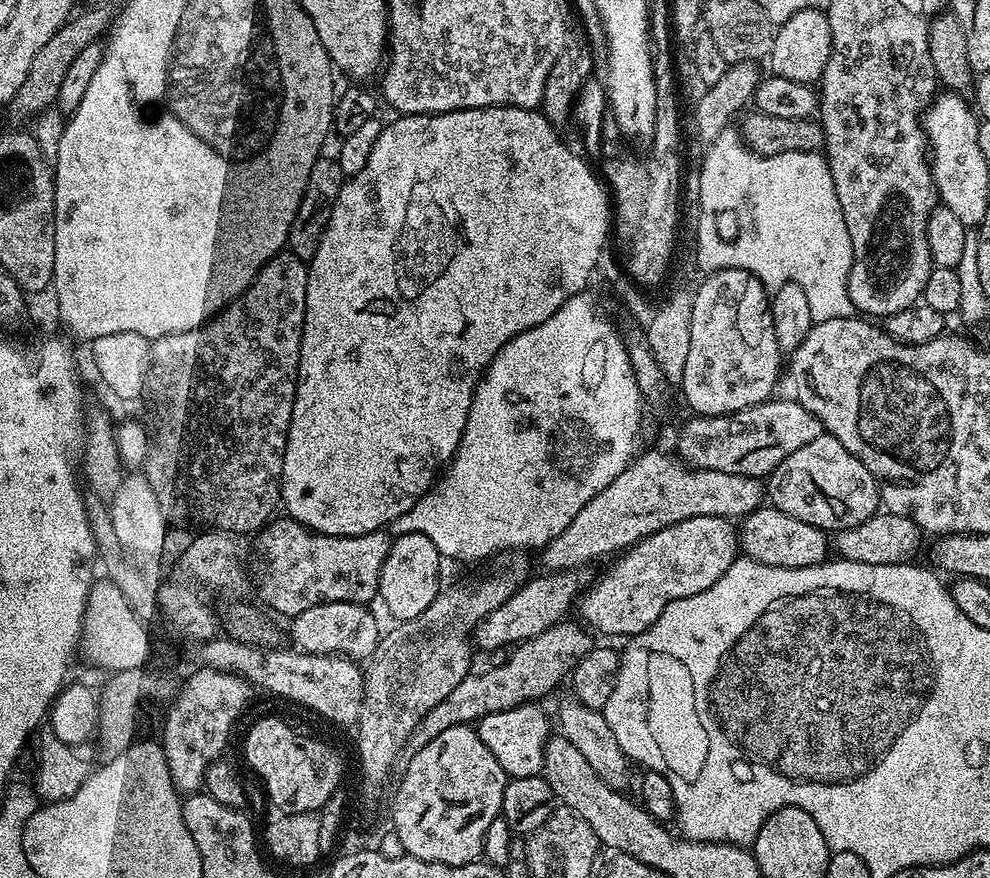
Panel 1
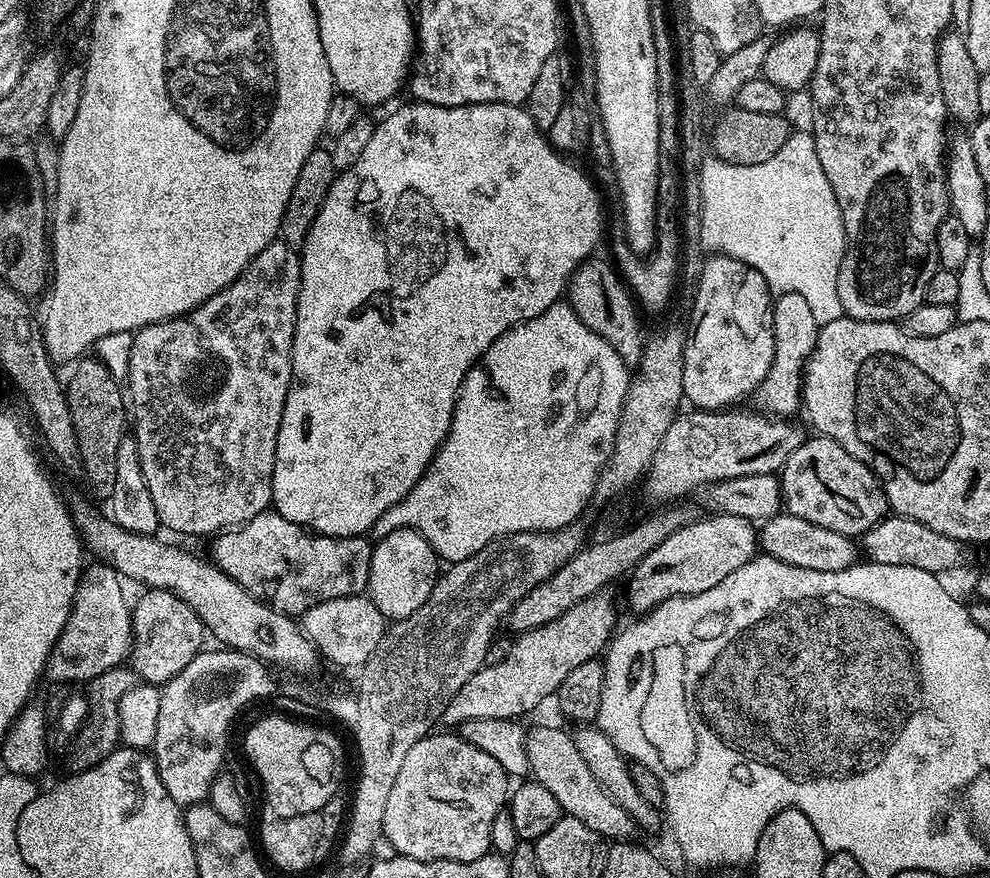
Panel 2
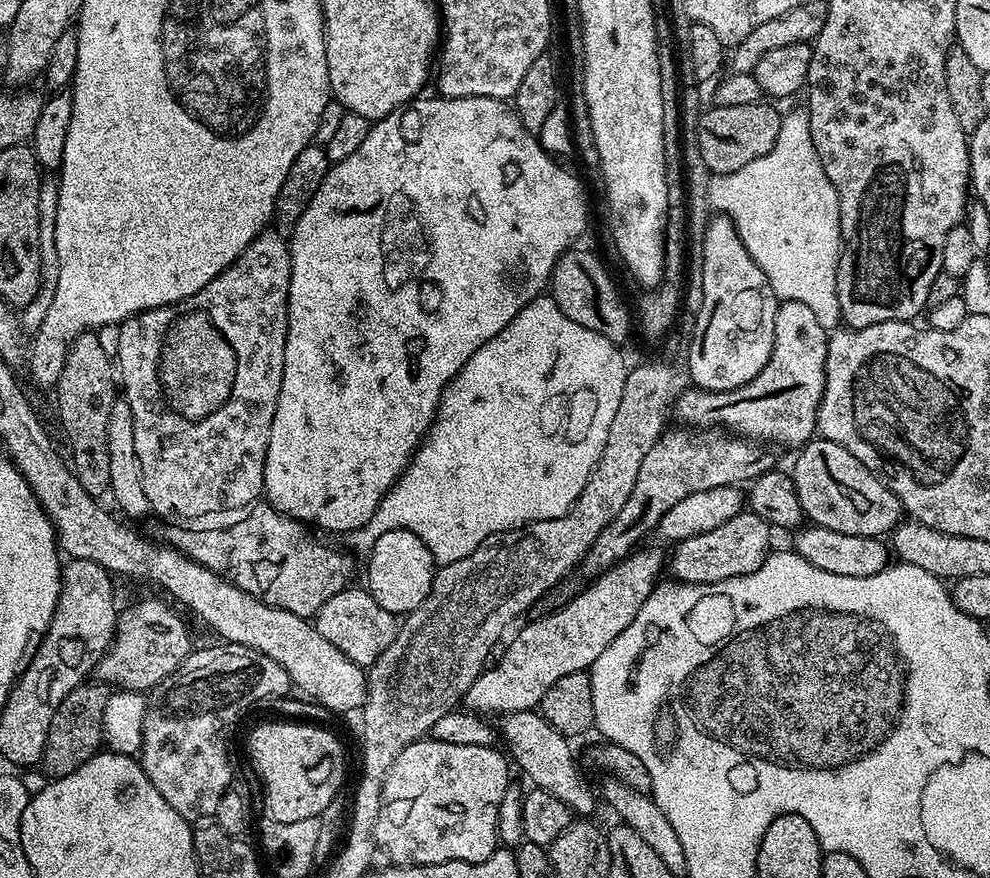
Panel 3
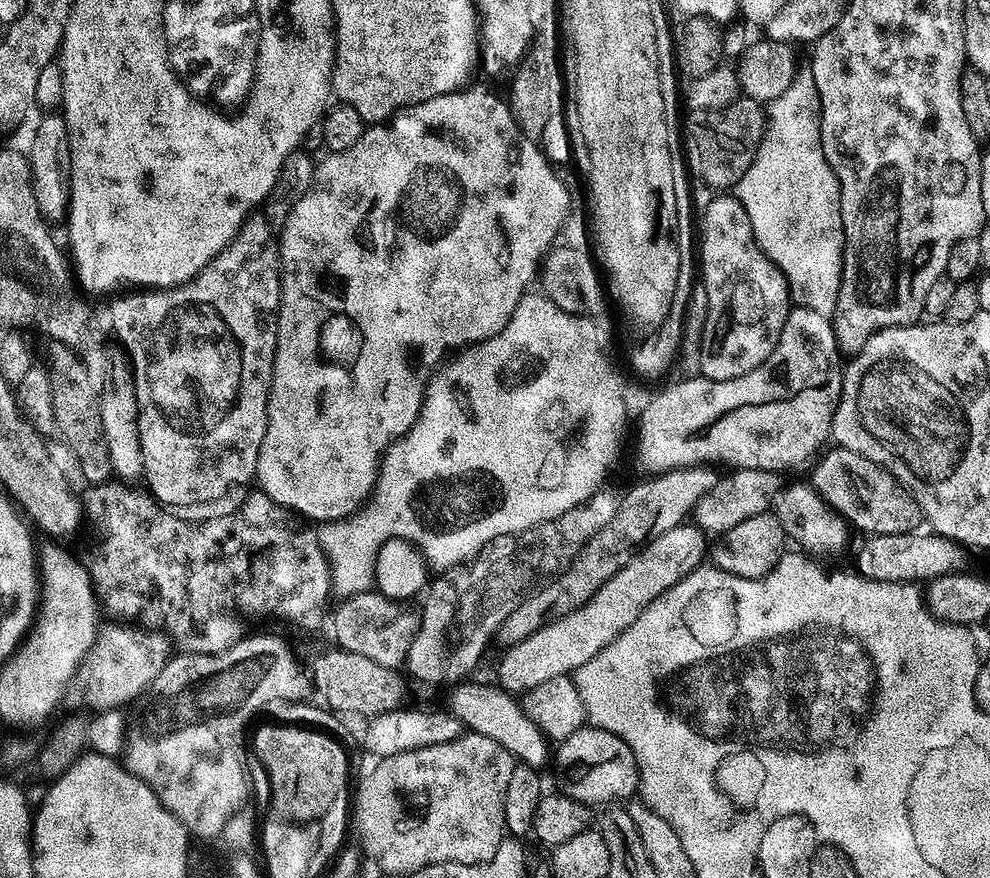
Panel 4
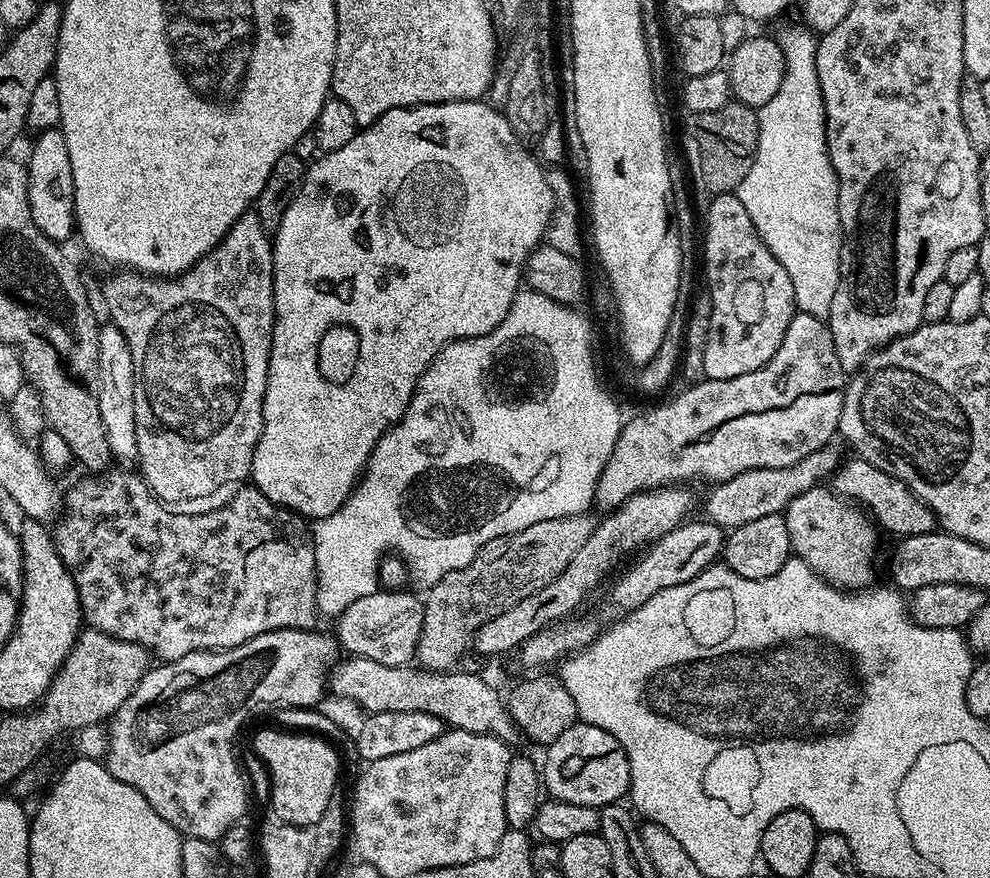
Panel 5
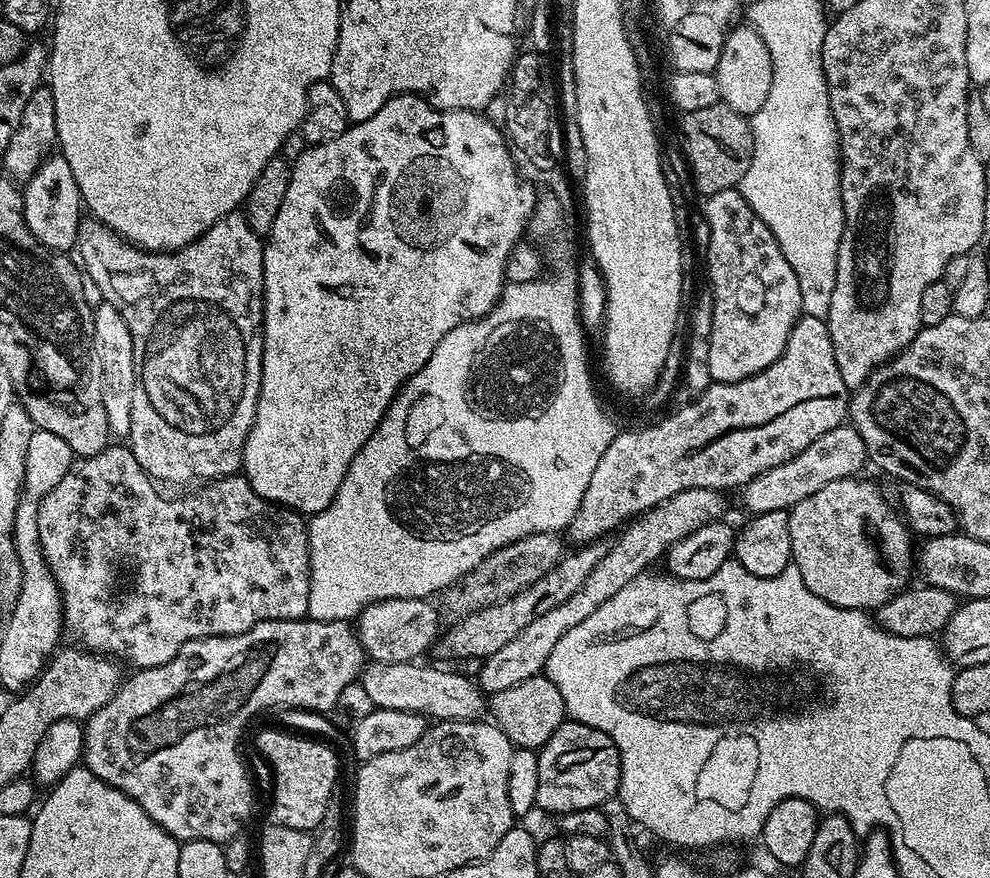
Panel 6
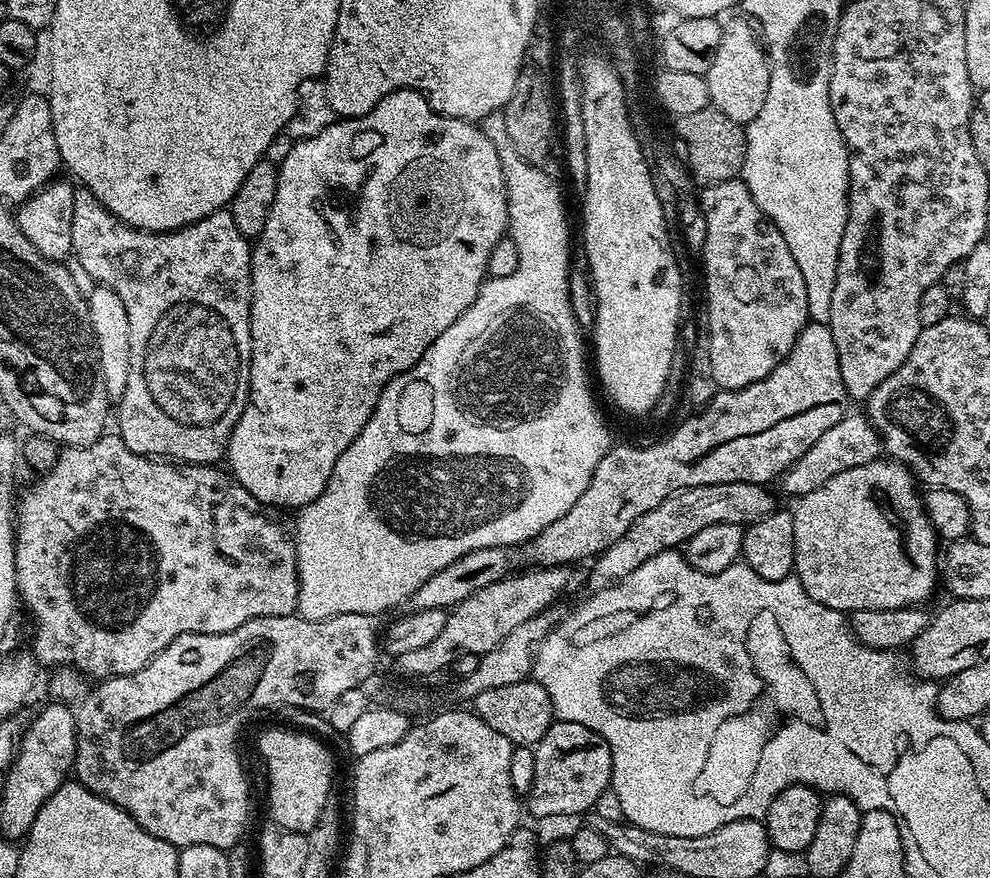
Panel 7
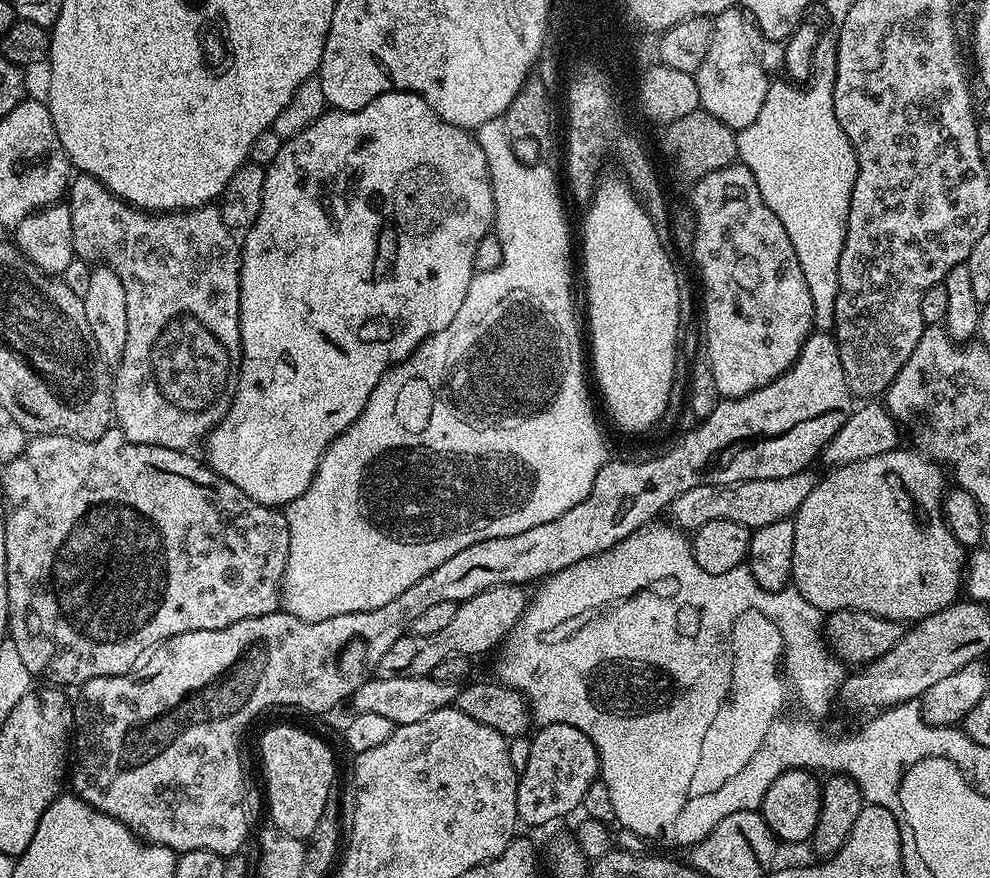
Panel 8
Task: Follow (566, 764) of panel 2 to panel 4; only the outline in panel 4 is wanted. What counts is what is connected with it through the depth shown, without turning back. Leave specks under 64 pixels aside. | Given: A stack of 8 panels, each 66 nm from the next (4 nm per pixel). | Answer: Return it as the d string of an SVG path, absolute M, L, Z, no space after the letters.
M461 682L451 689L452 704L450 711L460 720L469 732L477 732L486 738L494 738L498 746L510 750L517 762L527 768L543 769L543 764L550 760L550 741L521 708L521 701L515 695L505 692L493 684L472 684Z

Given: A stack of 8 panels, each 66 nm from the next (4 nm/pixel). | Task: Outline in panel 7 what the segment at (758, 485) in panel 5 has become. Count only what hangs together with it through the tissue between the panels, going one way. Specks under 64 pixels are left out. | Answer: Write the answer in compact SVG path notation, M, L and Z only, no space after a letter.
M849 412L834 426L830 426L825 434L822 434L817 442L806 450L806 454L788 468L781 476L780 483L786 493L799 498L810 493L811 490L816 490L818 486L822 486L823 482L828 482L830 478L842 473L843 470L850 470L854 466L866 465L867 462L879 459L881 452L880 436L871 424L871 420L865 413Z

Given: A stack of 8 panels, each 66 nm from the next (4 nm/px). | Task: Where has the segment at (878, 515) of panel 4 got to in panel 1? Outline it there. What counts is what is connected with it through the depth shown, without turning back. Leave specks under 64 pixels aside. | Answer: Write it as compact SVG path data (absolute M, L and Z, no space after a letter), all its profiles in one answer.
M827 434L814 438L814 442L810 442L810 446L802 446L802 450L794 450L790 458L783 460L770 473L766 480L766 496L771 507L782 510L782 514L790 514L798 518L798 522L806 522L832 534L844 532L866 522L876 515L881 507L880 486L870 474L870 470L866 470L866 466L862 466L862 462L854 458L854 454L850 454L850 450L842 446L842 442L838 442L838 438Z

